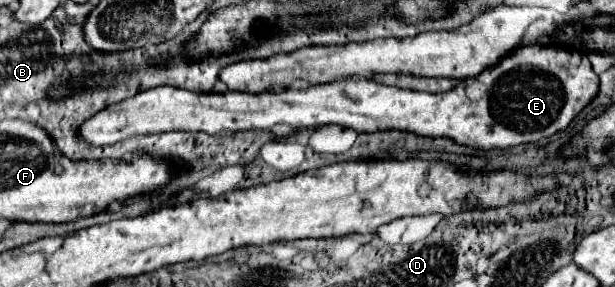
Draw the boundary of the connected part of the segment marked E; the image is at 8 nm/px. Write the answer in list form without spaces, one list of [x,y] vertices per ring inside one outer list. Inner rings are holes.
[[[527,45],[521,49],[513,49],[513,53],[505,55],[501,63],[485,69],[477,77],[461,81],[447,93],[431,95],[419,91],[405,91],[389,85],[381,85],[371,79],[349,77],[345,81],[335,81],[329,85],[311,85],[307,89],[295,91],[285,89],[281,93],[193,93],[177,87],[155,87],[149,91],[141,91],[131,99],[109,105],[93,117],[85,119],[77,129],[77,137],[91,145],[111,145],[137,135],[151,135],[163,131],[203,131],[203,133],[223,133],[223,131],[247,131],[247,129],[263,129],[269,131],[277,123],[289,127],[313,127],[321,123],[335,123],[341,127],[355,129],[357,133],[375,133],[375,131],[409,131],[415,135],[427,137],[447,137],[455,139],[461,145],[475,149],[505,149],[521,143],[533,143],[543,137],[551,137],[553,133],[565,129],[571,119],[595,97],[599,89],[599,79],[591,69],[589,57],[575,49],[553,47],[553,45]]]

